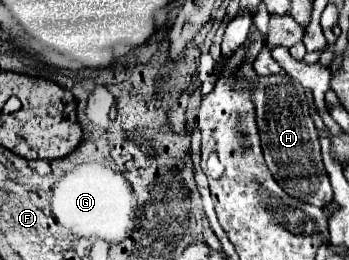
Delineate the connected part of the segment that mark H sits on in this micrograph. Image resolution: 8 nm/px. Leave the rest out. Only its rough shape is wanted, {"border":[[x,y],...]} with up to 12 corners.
{"border":[[252,28],[256,84],[266,164],[286,194],[324,208],[332,186],[318,130],[298,80],[258,76],[262,36]]}

